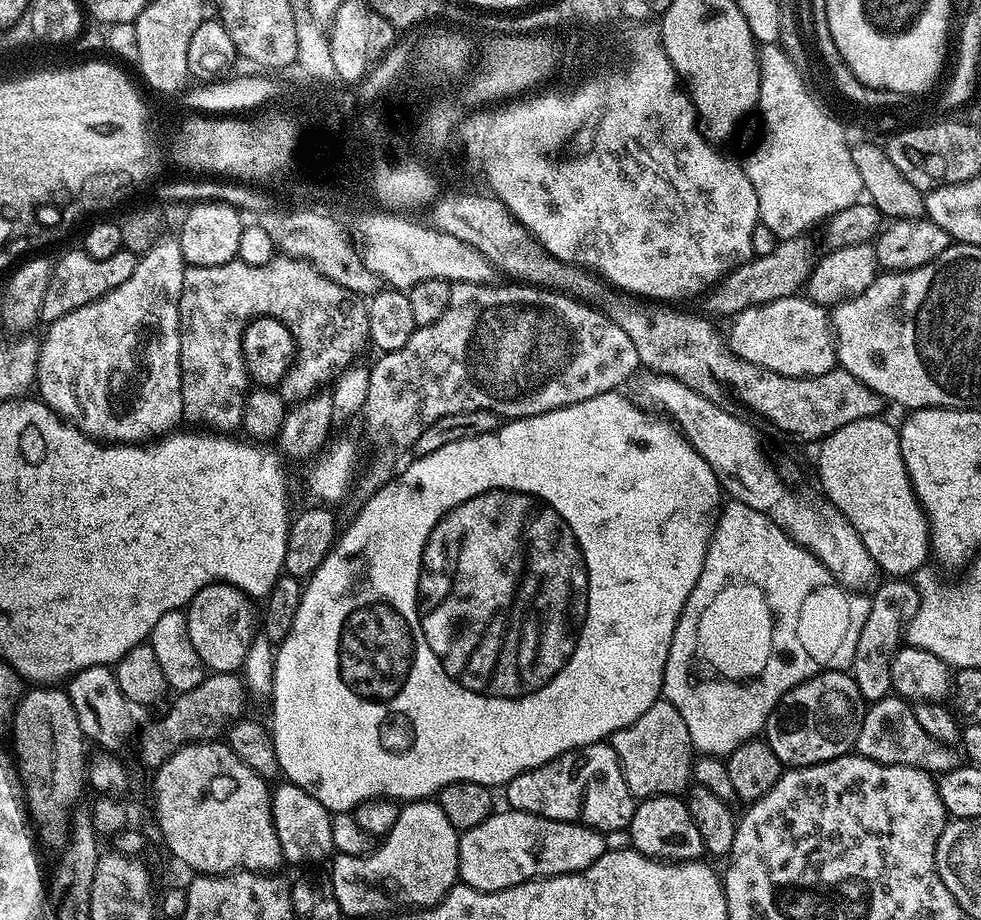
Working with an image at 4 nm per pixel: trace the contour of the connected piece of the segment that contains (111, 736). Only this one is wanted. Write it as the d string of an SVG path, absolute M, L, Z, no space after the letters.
M99 664L78 670L73 676L67 677L66 691L74 706L80 729L91 743L93 740L94 743L101 744L104 750L118 750L116 748L128 739L133 739L138 728L138 723L132 717L134 706L125 698L122 690L118 690L118 678L109 665Z

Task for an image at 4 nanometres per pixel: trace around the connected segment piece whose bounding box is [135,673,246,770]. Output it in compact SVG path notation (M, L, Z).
M213 673L207 675L198 686L194 686L194 690L179 693L175 699L165 710L164 716L139 729L138 739L135 741L136 752L140 755L140 764L144 768L160 768L178 749L185 748L187 744L203 744L217 739L217 735L221 735L228 724L241 717L246 689L235 673Z

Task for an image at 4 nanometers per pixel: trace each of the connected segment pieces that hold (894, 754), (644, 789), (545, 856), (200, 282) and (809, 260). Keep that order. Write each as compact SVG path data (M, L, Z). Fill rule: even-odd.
M895 694L867 705L862 726L858 730L855 751L879 764L910 766L929 774L943 774L962 764L961 753L953 745L930 738L930 734L918 726L918 718L914 718L912 713L912 704Z
M656 700L646 714L638 714L630 726L622 726L622 730L614 733L610 743L614 754L618 754L626 786L633 796L647 798L687 793L692 780L694 749L690 742L690 730L686 730L686 722L682 722L682 714L674 710L669 700Z
M527 812L498 813L486 822L470 830L459 833L459 879L471 888L483 892L497 892L501 886L523 884L526 880L545 876L566 876L569 872L581 872L593 864L606 851L605 833L582 824L565 824L559 820L543 820L540 816L530 816ZM531 832L540 835L540 841L532 840Z
M277 254L269 264L262 266L250 266L237 258L222 266L185 267L180 295L180 385L185 421L193 420L196 423L193 425L209 426L222 434L241 427L244 397L250 391L248 367L244 365L242 354L242 338L244 327L259 316L269 316L282 322L296 343L296 358L289 366L286 377L288 389L282 392L288 402L304 400L321 386L327 385L337 373L353 362L363 344L369 343L365 301L350 290L330 282L330 278L318 274L304 260L291 260L289 256Z
M804 238L781 240L777 243L774 254L745 260L743 264L732 269L728 275L717 280L708 289L703 297L703 300L705 299L703 315L708 318L714 318L712 316L731 318L747 308L797 295L807 285L808 276L814 267L812 248L806 241Z

